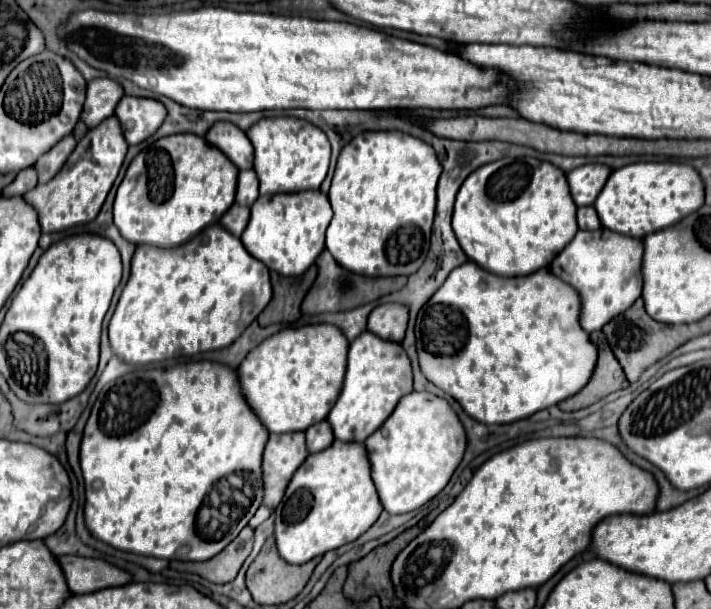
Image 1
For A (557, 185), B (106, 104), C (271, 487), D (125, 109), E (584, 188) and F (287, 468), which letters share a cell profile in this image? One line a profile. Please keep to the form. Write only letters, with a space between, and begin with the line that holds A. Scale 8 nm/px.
A
B
C F
D
E

